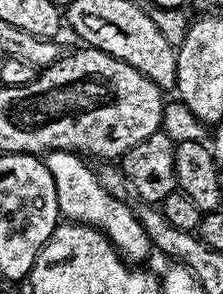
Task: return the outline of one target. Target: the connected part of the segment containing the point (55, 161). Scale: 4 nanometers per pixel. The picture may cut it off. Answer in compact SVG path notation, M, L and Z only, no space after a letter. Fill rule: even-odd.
M50 151L42 159L56 185L59 213L71 223L86 224L105 233L127 263L144 263L142 261L152 252L152 245L133 207L130 208L121 197L111 195L98 180L95 169L88 167L88 162L81 155L68 151Z

